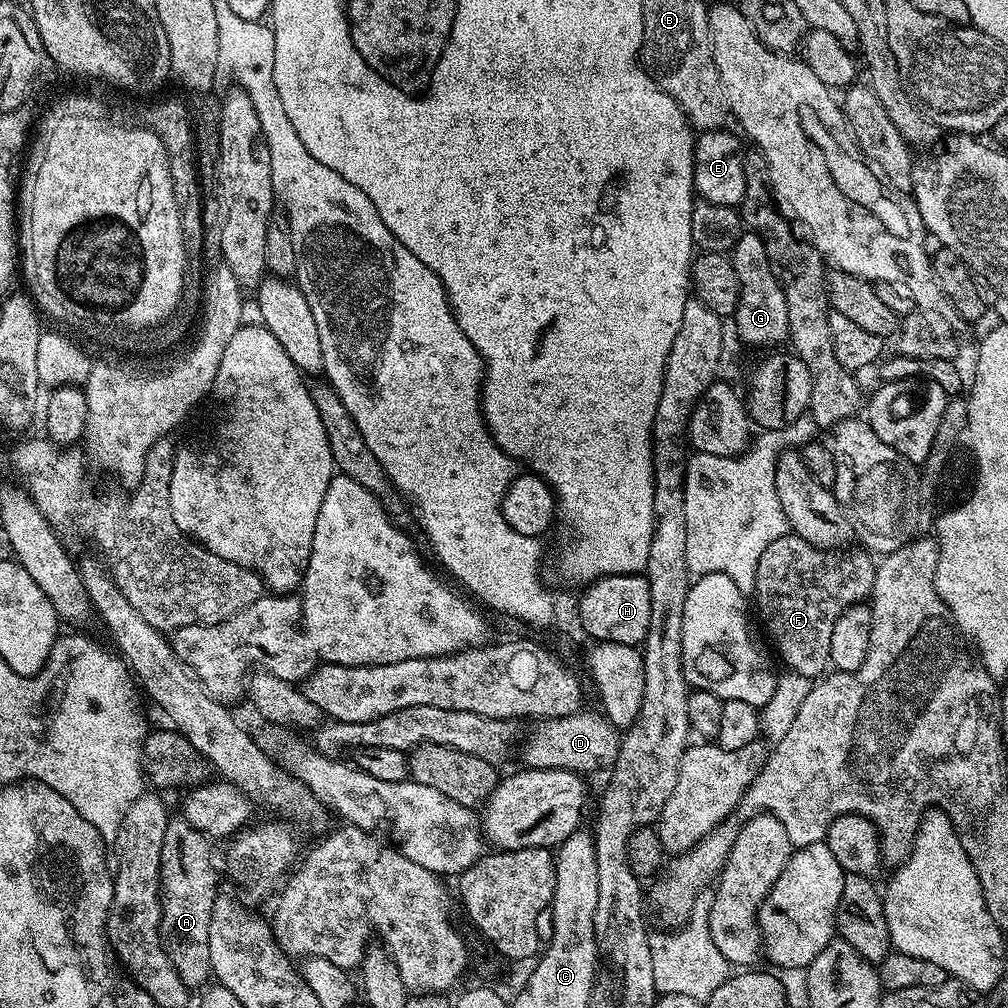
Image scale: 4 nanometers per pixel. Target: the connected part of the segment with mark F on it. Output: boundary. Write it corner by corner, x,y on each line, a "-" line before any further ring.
789,534
770,542
770,546
762,550
762,558
758,558
754,599
760,620
769,638
776,643
777,654
784,659
783,667
810,681
823,677
829,671
830,630
834,630
834,622
850,606
863,604
872,595
877,561
867,551
848,551
852,550
815,548
802,537

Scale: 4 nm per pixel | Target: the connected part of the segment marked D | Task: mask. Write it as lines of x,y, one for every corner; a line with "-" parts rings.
581,710
573,716
553,720
537,719
520,744
524,768
545,768
589,774
599,768
611,769
620,753
621,733
599,711

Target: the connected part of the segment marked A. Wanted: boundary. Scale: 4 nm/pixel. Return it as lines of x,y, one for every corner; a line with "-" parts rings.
183,818
169,819
166,838
162,838
160,867
160,942
178,976
190,990
209,983
210,914
218,895
216,864
212,861
213,841
204,836

